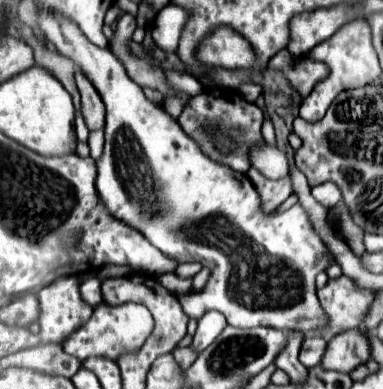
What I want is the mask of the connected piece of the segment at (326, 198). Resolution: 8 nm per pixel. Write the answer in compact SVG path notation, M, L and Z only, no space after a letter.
M324 182L312 188L312 196L316 198L316 202L320 202L324 208L334 208L336 202L342 200L342 194L338 190L338 186L334 182Z

